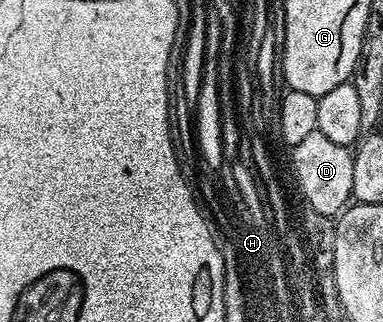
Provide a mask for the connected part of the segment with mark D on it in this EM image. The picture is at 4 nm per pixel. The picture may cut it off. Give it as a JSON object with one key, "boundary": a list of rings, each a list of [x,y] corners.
{"boundary":[[[318,130],[308,134],[301,142],[290,149],[291,172],[295,175],[294,187],[306,203],[318,213],[330,218],[338,217],[344,208],[352,203],[353,190],[353,152],[346,144],[332,142]]]}

